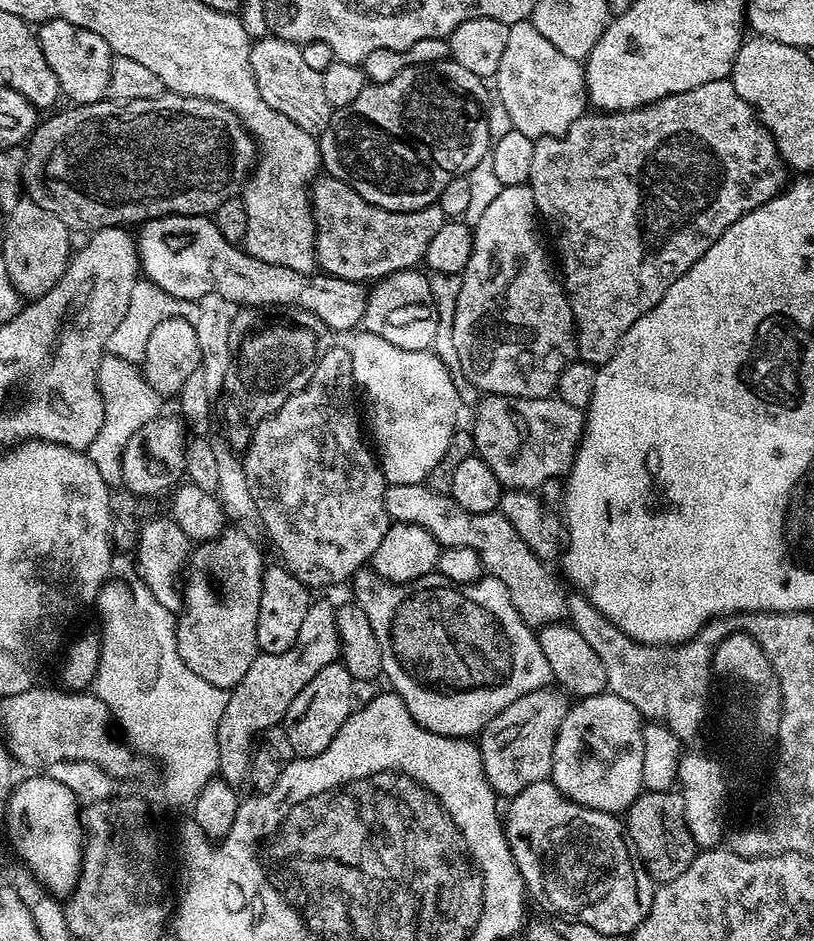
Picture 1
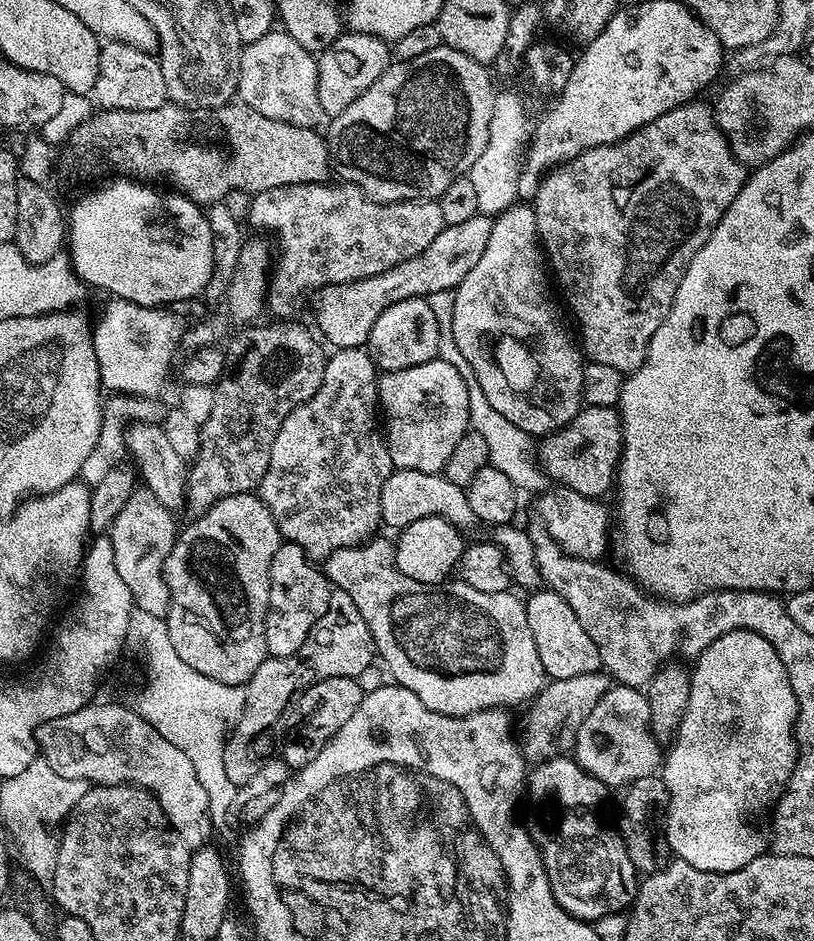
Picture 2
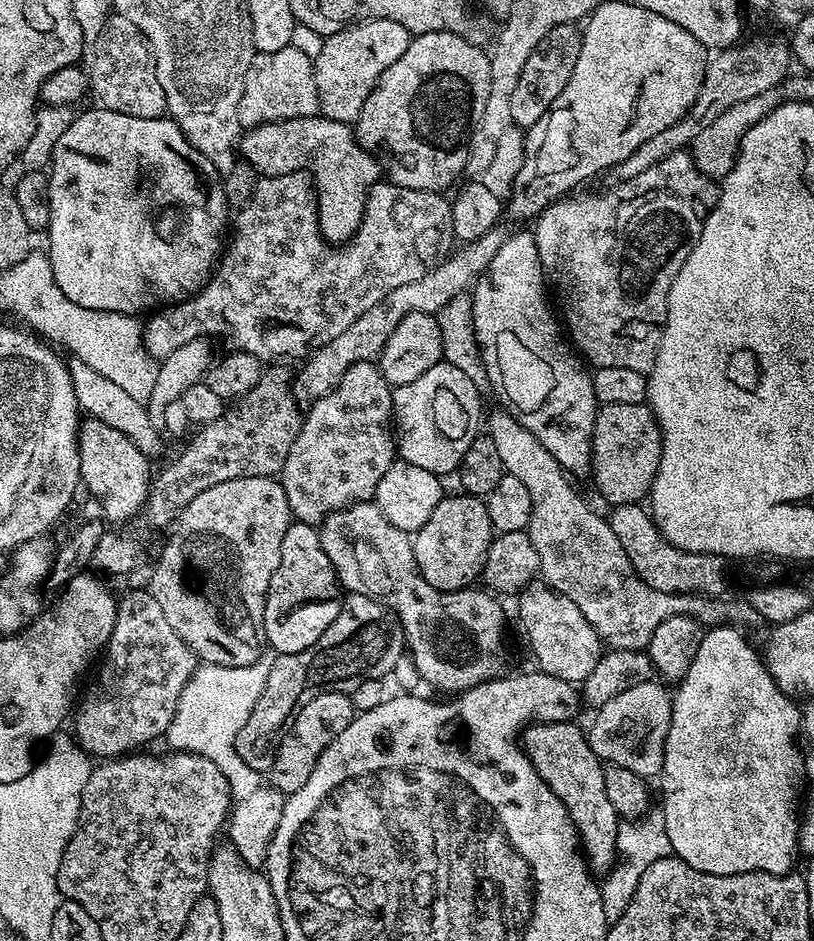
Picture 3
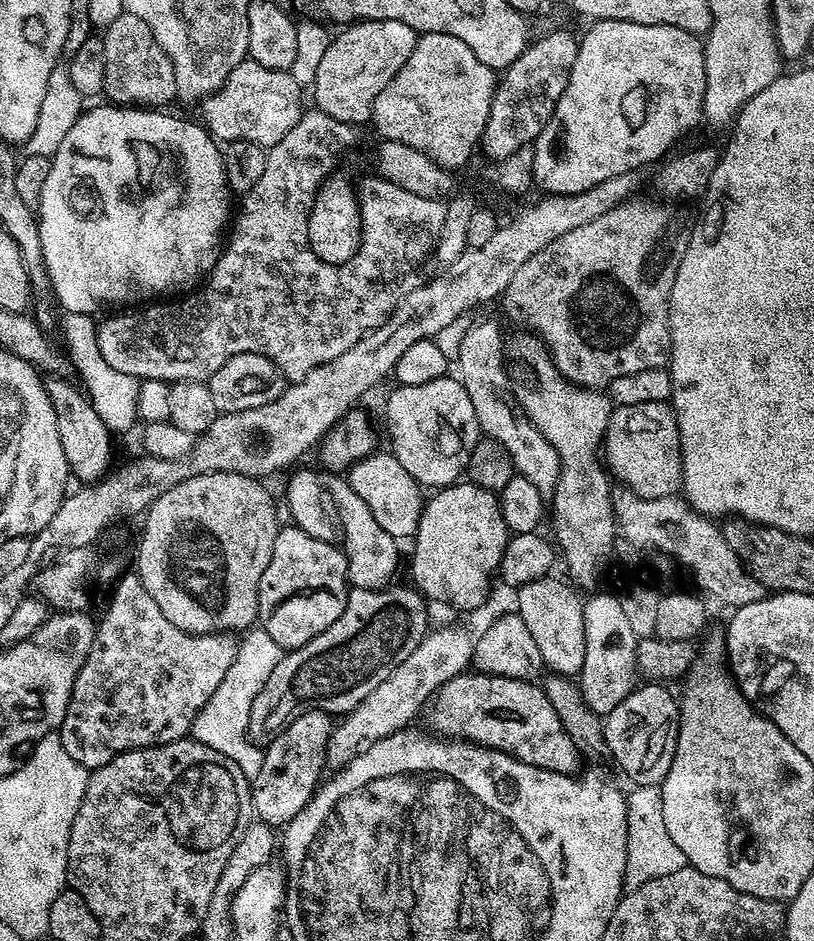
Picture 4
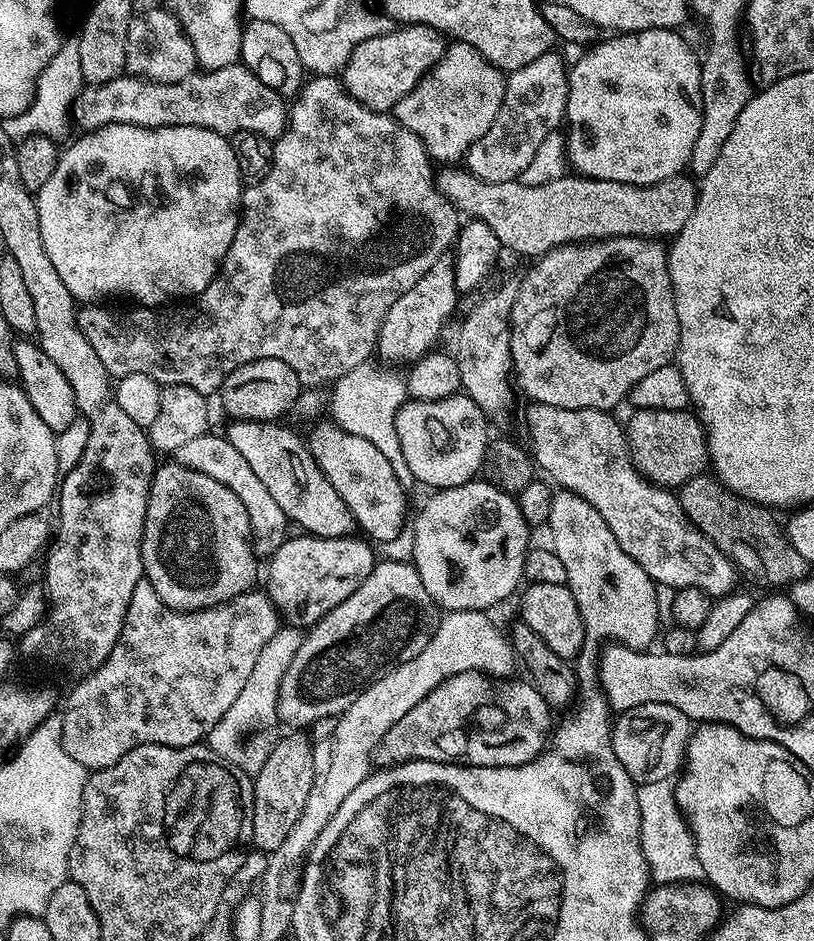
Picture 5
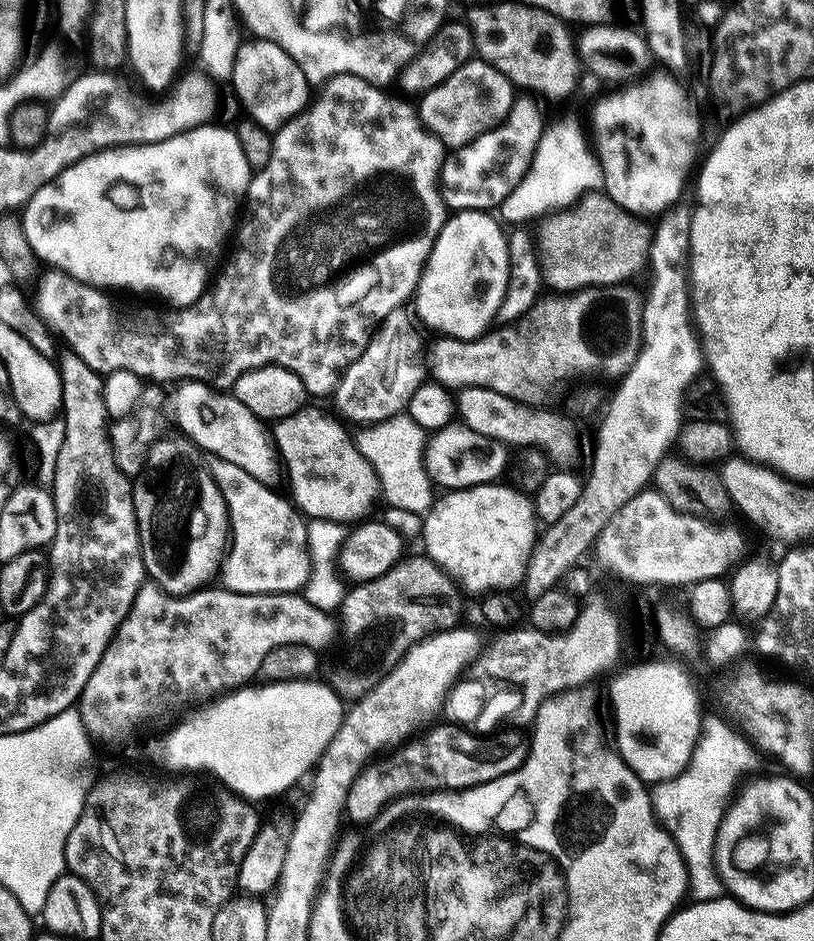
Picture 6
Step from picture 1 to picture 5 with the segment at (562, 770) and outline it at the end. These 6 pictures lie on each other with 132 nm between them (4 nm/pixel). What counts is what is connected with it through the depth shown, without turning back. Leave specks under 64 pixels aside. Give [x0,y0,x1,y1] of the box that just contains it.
[610,704,690,785]

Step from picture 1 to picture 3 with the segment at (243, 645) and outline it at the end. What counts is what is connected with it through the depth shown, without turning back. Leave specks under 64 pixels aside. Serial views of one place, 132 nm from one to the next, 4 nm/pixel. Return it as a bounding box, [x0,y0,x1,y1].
[150,476,294,668]

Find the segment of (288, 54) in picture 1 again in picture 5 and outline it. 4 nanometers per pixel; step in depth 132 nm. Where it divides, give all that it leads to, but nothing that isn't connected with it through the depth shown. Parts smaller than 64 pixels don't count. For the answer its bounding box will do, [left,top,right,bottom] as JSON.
[70,62,288,141]

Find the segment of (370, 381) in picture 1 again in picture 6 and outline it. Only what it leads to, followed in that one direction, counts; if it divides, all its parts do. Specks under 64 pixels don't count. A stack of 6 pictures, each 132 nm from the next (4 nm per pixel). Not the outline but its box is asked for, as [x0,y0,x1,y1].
[424,422,510,490]

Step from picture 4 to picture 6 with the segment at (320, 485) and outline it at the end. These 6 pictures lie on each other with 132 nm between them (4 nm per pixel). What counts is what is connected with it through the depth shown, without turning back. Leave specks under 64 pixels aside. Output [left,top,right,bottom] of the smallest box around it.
[172,380,282,486]

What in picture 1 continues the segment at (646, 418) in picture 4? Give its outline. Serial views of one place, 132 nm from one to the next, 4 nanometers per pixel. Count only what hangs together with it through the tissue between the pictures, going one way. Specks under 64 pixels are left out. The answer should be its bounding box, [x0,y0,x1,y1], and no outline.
[470,394,586,492]

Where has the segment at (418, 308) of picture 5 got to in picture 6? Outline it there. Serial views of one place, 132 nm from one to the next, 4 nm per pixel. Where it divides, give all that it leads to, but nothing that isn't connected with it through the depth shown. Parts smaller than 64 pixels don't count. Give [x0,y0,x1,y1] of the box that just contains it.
[334,307,428,426]

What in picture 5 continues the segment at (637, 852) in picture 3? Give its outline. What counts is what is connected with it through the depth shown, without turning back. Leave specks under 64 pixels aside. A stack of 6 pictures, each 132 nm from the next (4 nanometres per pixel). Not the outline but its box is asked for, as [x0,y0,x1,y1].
[636,779,704,885]

